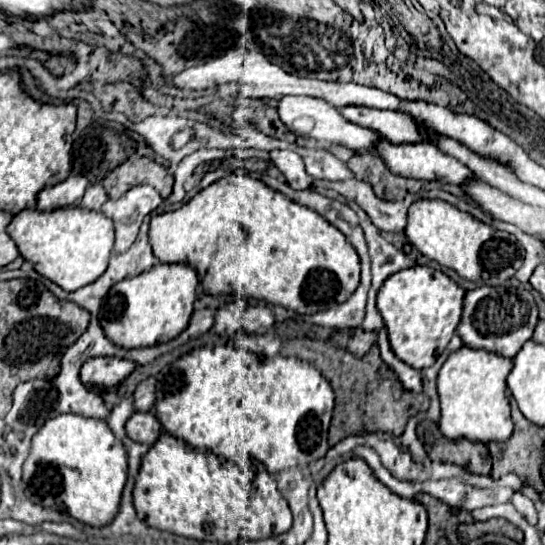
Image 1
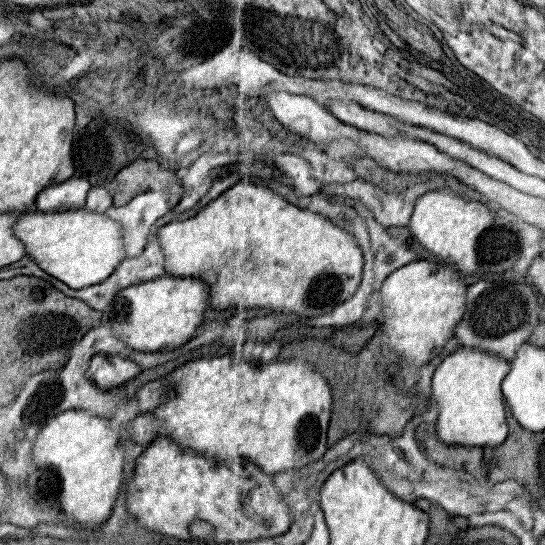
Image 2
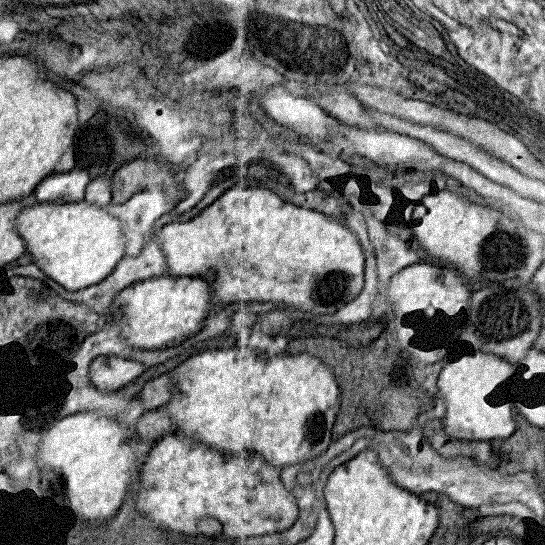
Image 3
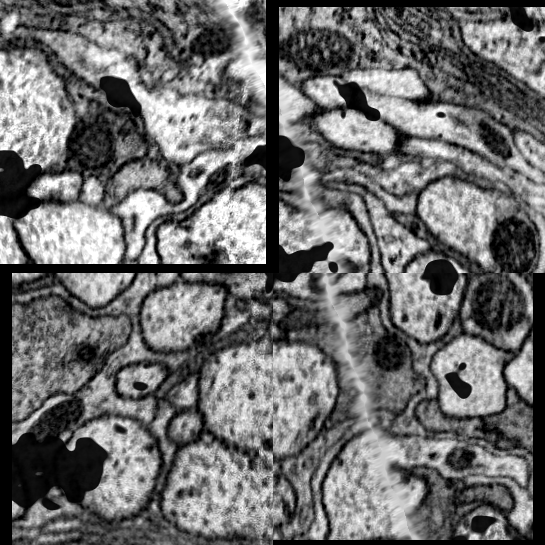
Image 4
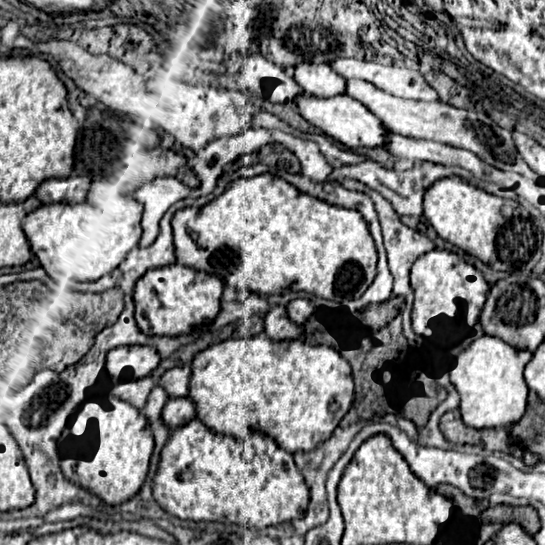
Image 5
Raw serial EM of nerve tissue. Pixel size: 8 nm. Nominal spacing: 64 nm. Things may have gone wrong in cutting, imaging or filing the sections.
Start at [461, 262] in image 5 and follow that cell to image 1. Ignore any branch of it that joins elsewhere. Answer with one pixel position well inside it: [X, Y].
[423, 307]

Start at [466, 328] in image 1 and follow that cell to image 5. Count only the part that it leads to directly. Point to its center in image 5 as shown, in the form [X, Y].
[519, 309]

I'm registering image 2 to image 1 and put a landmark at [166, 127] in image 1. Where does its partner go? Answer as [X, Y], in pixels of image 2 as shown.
[170, 129]

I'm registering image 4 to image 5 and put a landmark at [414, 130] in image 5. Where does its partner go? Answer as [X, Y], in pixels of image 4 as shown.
[411, 129]

